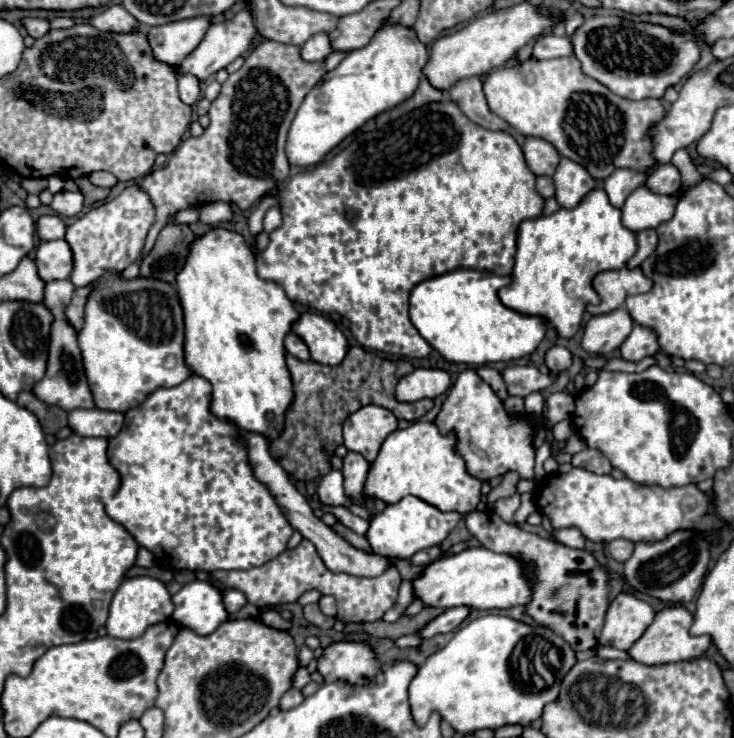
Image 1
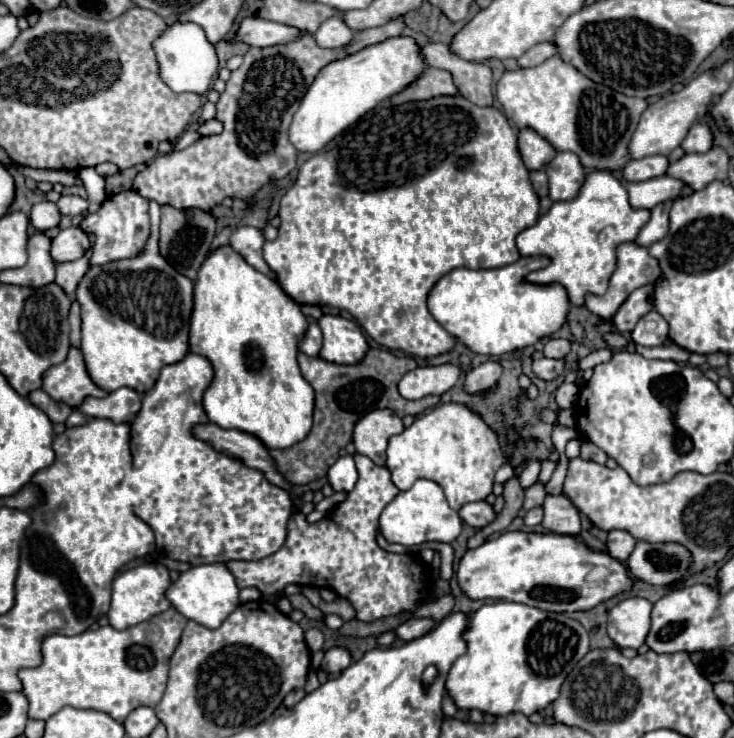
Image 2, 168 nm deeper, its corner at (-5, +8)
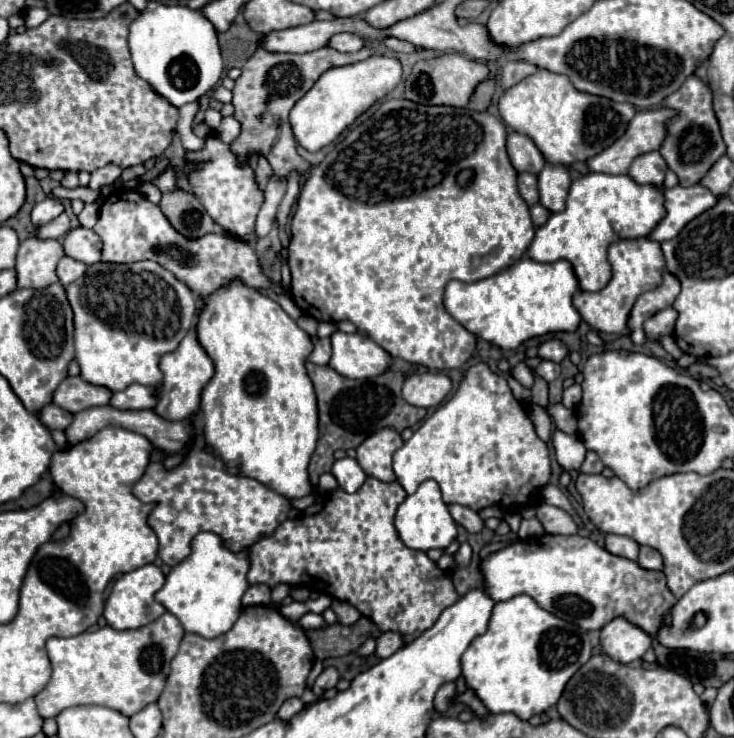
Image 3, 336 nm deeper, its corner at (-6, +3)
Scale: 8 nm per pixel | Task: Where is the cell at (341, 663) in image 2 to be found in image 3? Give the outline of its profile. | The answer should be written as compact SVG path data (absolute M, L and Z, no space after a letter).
M326 667L326 669L324 669L320 675L318 675L318 679L314 681L312 691L314 691L316 695L322 695L326 689L334 687L334 685L338 683L338 679L340 679L340 675L338 675L336 667Z

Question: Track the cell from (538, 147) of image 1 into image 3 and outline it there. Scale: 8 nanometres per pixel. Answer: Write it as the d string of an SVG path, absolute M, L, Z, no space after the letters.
M510 133L506 147L508 147L510 161L518 173L528 171L528 173L538 175L540 169L546 165L544 155L540 153L540 149L534 145L534 141L528 135Z

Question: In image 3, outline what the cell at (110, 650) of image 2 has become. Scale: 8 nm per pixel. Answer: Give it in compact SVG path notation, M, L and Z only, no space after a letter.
M164 613L134 631L116 631L106 625L94 633L86 631L68 639L50 637L46 651L54 669L52 679L34 697L40 717L52 719L60 711L76 705L102 705L132 717L146 705L156 703L162 695L170 661L178 653L182 637L184 627L172 613Z

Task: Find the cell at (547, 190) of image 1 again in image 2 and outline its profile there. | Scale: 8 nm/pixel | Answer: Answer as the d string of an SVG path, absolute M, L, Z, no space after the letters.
M543 170L539 172L529 172L529 180L533 184L533 190L537 192L537 196L547 196L547 176Z

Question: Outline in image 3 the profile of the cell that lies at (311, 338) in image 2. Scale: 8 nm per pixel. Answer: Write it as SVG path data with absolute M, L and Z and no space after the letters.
M326 337L326 339L318 339L316 343L314 343L314 351L310 353L310 361L314 363L314 365L326 365L328 361L330 361L330 339Z

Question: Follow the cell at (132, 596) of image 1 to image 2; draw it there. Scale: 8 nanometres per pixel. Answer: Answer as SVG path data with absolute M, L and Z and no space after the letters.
M141 564L137 568L131 568L131 570L119 574L113 582L111 610L107 614L109 624L117 630L125 630L143 620L149 620L155 614L165 612L171 606L169 600L165 598L165 590L169 588L169 584L171 584L169 570L163 564Z

